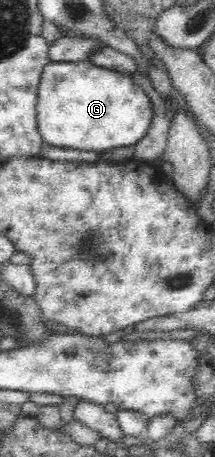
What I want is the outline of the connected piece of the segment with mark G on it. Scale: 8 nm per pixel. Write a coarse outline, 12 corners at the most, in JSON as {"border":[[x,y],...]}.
{"border":[[103,45],[50,62],[37,90],[45,144],[132,147],[153,104],[130,56]]}

